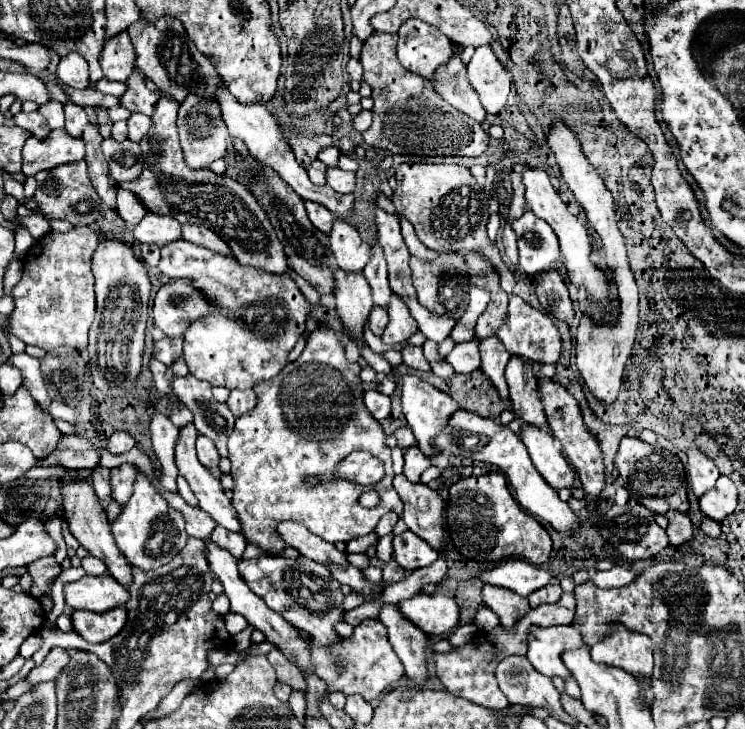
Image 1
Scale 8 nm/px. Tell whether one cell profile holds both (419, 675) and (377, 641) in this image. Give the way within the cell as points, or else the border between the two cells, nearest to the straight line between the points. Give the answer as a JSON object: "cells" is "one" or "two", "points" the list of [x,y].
{"cells":"two","points":[[378,619],[387,627],[389,642],[395,654],[403,663],[406,674],[405,682]]}

